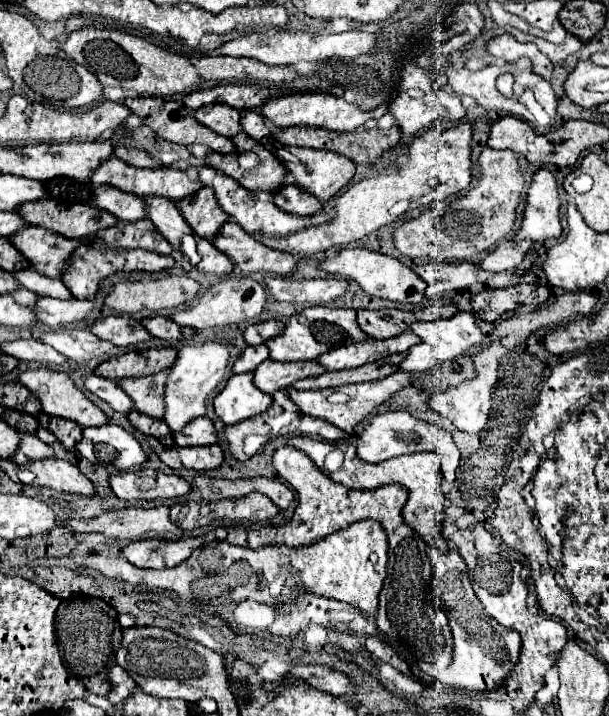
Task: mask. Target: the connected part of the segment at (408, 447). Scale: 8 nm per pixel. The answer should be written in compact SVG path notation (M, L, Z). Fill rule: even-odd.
M388 411L382 415L374 415L370 425L358 437L356 447L358 447L358 457L366 463L382 463L386 459L406 455L406 453L432 451L438 455L442 471L444 471L444 479L448 483L452 483L456 479L456 469L460 465L460 451L452 439L452 435L426 421L418 421L418 419L410 417L410 413L406 413L406 411Z

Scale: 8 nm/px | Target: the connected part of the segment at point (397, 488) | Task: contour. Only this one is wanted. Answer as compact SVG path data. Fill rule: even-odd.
M288 445L274 451L272 465L278 471L278 475L284 477L298 493L298 507L290 523L282 527L264 527L260 531L254 531L254 549L266 547L266 545L288 545L288 547L314 545L320 539L336 531L342 531L344 527L350 527L352 523L362 519L378 521L386 533L394 533L396 527L404 525L400 511L406 503L408 491L402 485L384 485L374 491L346 489L344 485L330 481L322 471L318 471L316 465L306 457L306 453Z

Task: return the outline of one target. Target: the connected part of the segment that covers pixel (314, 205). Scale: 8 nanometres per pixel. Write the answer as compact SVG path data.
M284 185L274 193L274 203L292 215L300 215L300 217L308 217L308 215L316 215L322 209L322 203L308 195L304 189L300 189L298 185Z

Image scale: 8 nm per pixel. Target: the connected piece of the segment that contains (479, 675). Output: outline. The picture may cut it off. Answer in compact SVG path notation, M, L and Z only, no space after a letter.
M430 547L428 555L432 559L432 569L434 569L432 585L436 593L436 605L442 613L446 613L454 635L452 663L444 671L436 673L436 679L456 691L466 691L466 693L472 691L486 693L500 689L520 657L520 633L516 633L514 629L504 629L504 625L488 617L488 613L480 605L480 599L476 597L470 585L468 569L456 549L440 551Z

